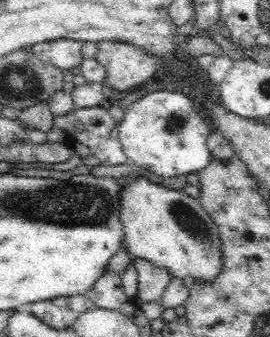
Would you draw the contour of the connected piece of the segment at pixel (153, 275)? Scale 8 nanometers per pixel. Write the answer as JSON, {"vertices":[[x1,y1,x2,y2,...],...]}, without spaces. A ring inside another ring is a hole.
{"vertices":[[133,258,132,263,138,274,137,299,141,302,159,301,172,278,168,270,156,268,144,258]]}

